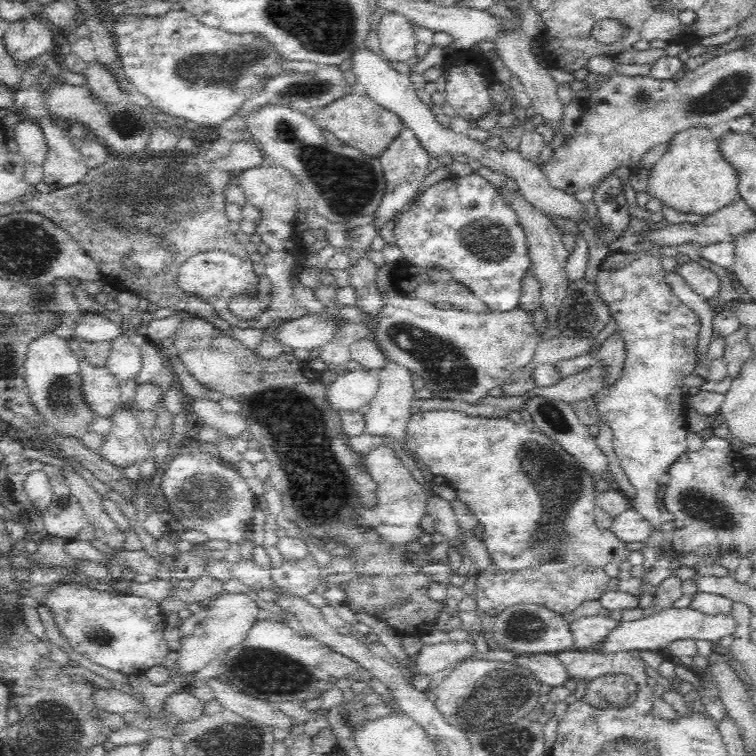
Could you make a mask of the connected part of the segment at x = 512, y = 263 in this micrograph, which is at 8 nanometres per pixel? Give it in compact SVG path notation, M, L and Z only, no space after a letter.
M477 170L467 175L447 176L422 190L413 202L394 219L396 248L405 258L405 266L413 272L444 269L465 284L474 296L481 298L494 312L518 309L523 278L531 268L530 234L520 222L512 204L506 204L500 189Z

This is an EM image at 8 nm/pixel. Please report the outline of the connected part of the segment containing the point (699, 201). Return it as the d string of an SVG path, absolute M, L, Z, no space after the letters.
M697 124L684 128L671 139L668 150L654 164L647 179L646 192L650 197L660 199L662 205L670 206L676 211L693 212L704 217L720 211L739 196L739 171L723 153L723 139L714 136L710 129L707 124Z

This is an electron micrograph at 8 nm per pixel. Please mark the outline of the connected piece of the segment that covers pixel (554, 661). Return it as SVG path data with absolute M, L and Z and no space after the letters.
M538 652L530 654L525 660L542 685L558 687L570 678L562 661L554 653Z

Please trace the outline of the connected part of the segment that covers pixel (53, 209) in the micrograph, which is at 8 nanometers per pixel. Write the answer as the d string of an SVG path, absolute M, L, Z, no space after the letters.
M234 142L231 146L231 151L226 157L215 159L214 161L207 162L204 160L204 156L198 156L191 152L172 152L171 154L162 155L150 155L145 154L143 156L132 155L120 155L110 153L108 160L100 164L100 166L88 167L85 171L84 178L80 182L74 182L68 187L54 187L50 192L38 192L36 190L25 191L16 201L12 202L13 211L33 211L49 218L55 225L58 225L62 230L66 231L76 242L83 248L86 254L96 263L99 268L102 279L105 283L111 284L119 291L134 291L139 298L146 298L148 302L156 304L159 308L170 308L170 310L180 310L195 314L196 317L208 317L213 316L214 309L200 300L198 297L189 296L186 293L182 293L180 287L175 284L174 276L178 272L178 266L192 254L196 252L206 252L206 250L222 250L241 256L246 259L248 254L242 243L240 243L233 234L228 230L229 219L225 212L226 198L222 192L222 186L228 180L233 178L233 175L240 170L246 170L248 167L259 167L265 163L263 160L263 153L258 149L256 143L253 142Z

